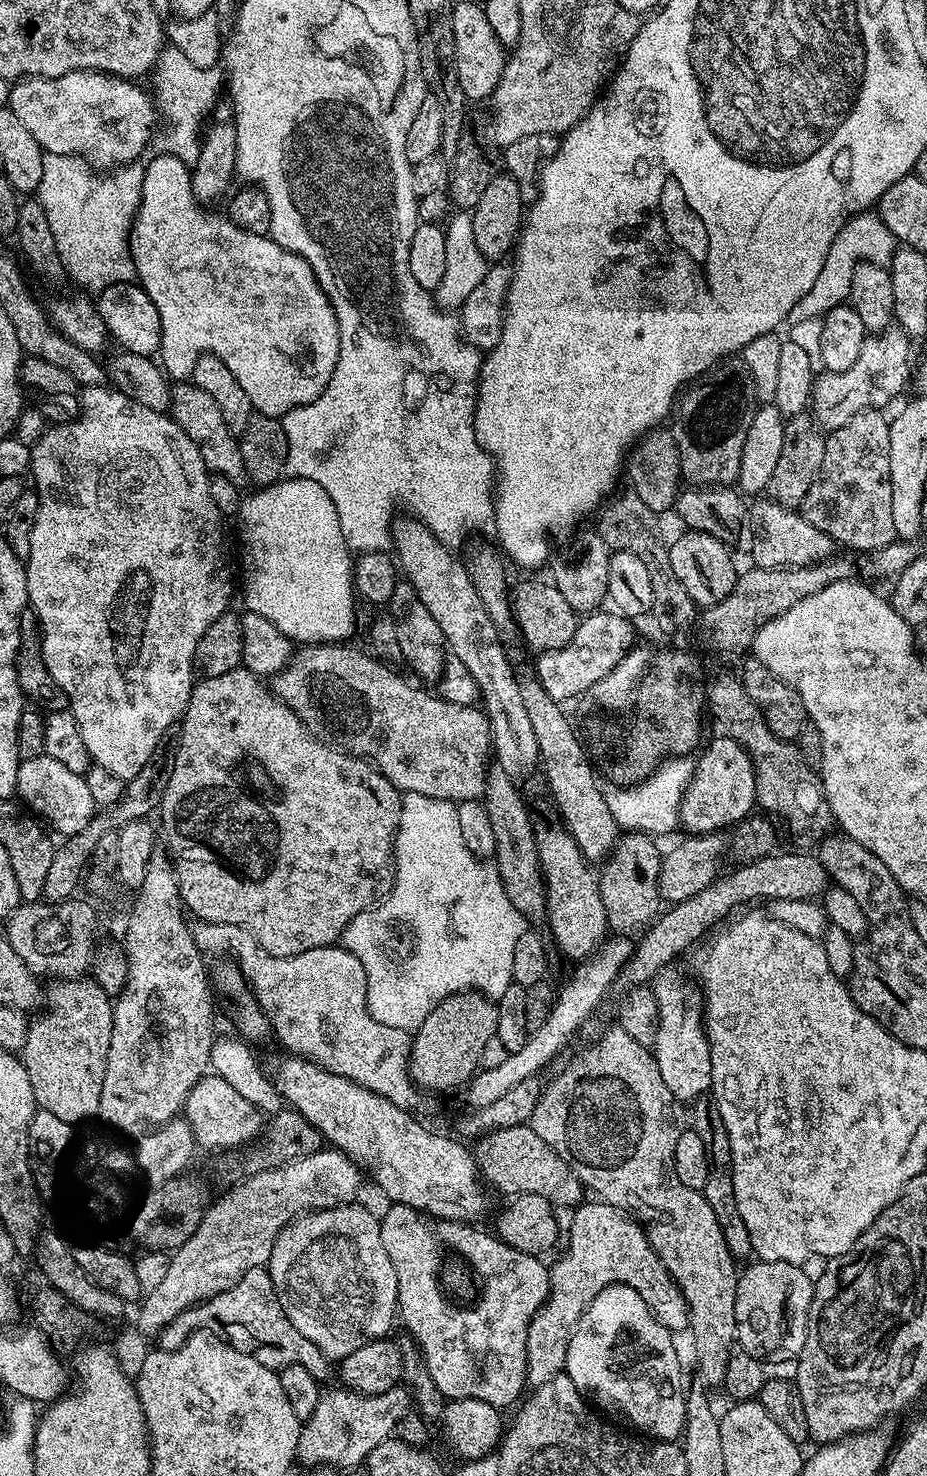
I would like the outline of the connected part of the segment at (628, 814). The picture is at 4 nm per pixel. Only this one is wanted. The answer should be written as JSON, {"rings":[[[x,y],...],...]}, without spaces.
{"rings":[[[687,755],[665,758],[657,764],[656,771],[639,784],[616,786],[613,792],[605,791],[610,814],[614,814],[617,824],[624,830],[647,832],[656,838],[674,831],[680,824],[680,803],[684,789],[692,780],[693,767],[693,761]]]}

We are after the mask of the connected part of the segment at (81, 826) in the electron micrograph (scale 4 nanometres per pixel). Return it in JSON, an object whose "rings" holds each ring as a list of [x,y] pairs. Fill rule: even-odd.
{"rings":[[[46,754],[21,761],[16,790],[19,799],[64,838],[84,831],[98,808],[85,777],[67,769],[62,762],[55,761]]]}

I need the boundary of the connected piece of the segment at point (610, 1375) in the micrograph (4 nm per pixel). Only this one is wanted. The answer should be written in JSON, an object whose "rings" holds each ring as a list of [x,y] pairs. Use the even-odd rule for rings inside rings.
{"rings":[[[626,1284],[606,1286],[596,1295],[594,1302],[586,1306],[582,1318],[576,1324],[568,1343],[564,1367],[566,1375],[574,1382],[579,1392],[613,1400],[620,1412],[636,1428],[641,1428],[645,1437],[653,1441],[675,1441],[683,1433],[686,1418],[686,1383],[680,1369],[680,1356],[676,1353],[673,1333],[648,1308],[642,1294]]]}

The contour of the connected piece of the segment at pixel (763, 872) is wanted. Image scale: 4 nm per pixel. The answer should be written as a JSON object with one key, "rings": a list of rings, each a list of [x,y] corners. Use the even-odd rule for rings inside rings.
{"rings":[[[777,851],[775,854],[761,856],[758,860],[741,863],[739,865],[741,868],[736,868],[733,872],[725,871],[717,876],[713,884],[706,886],[706,890],[698,890],[698,894],[694,894],[694,898],[686,898],[681,904],[671,905],[667,909],[669,912],[661,911],[641,935],[645,936],[640,941],[638,939],[635,941],[631,958],[618,974],[614,985],[615,991],[623,994],[631,988],[651,985],[657,974],[671,965],[668,963],[679,952],[684,951],[692,940],[698,939],[707,928],[712,927],[718,920],[723,921],[725,919],[723,916],[727,912],[744,906],[739,906],[739,904],[744,904],[747,900],[774,901],[819,897],[825,891],[830,876],[815,855],[807,856],[804,853],[807,851],[796,851],[800,852]]]}

